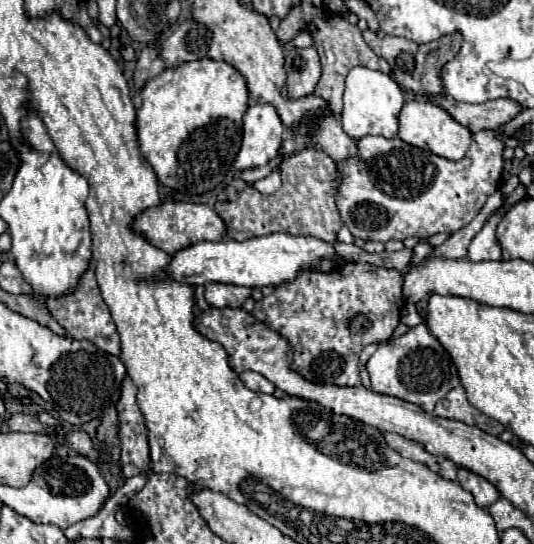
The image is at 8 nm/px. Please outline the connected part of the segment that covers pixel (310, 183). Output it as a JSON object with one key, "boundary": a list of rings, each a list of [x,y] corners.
{"boundary":[[[305,148],[281,162],[281,176],[283,186],[271,196],[265,196],[253,186],[247,186],[245,190],[241,190],[241,198],[237,202],[215,204],[217,214],[229,226],[229,238],[249,240],[253,236],[265,236],[277,230],[285,230],[289,234],[313,234],[326,242],[336,241],[343,222],[335,204],[335,194],[339,188],[335,162],[317,148]]]}

